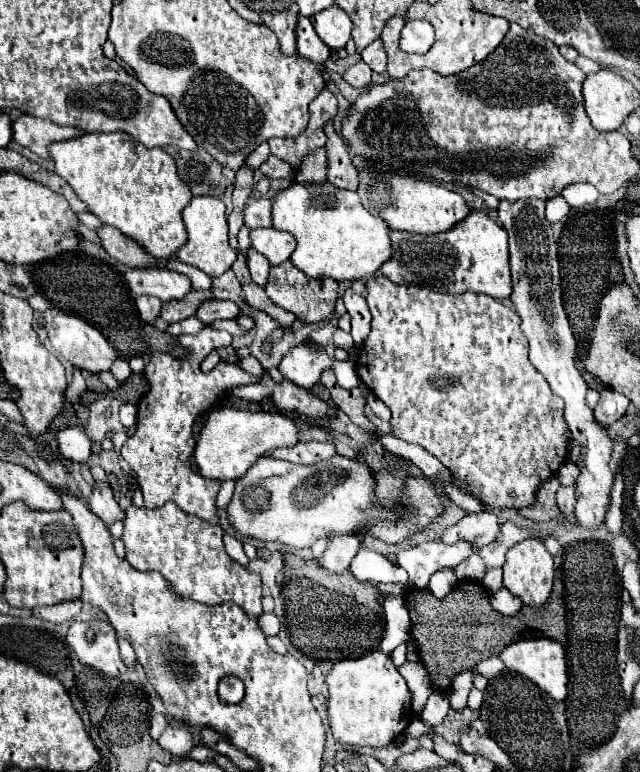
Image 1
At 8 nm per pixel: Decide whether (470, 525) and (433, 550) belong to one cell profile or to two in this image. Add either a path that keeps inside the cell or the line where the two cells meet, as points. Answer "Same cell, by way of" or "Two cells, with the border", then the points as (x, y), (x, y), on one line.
Two cells, with the border (438, 539), (441, 543), (445, 543), (445, 545), (467, 542), (467, 544), (471, 544), (473, 551)

